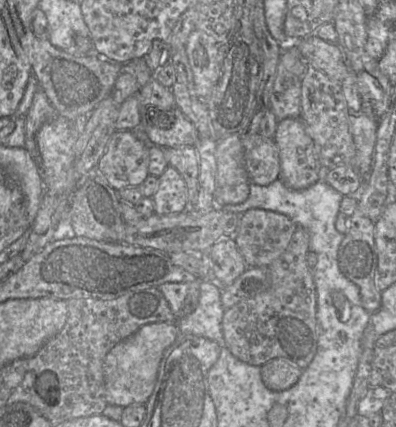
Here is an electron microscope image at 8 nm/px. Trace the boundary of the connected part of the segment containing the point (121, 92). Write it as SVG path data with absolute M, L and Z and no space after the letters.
M144 58L122 64L112 91L114 101L119 105L122 104L129 96L137 93L152 75L153 72Z

